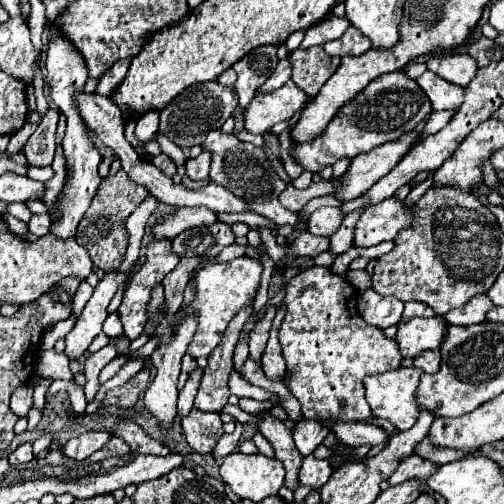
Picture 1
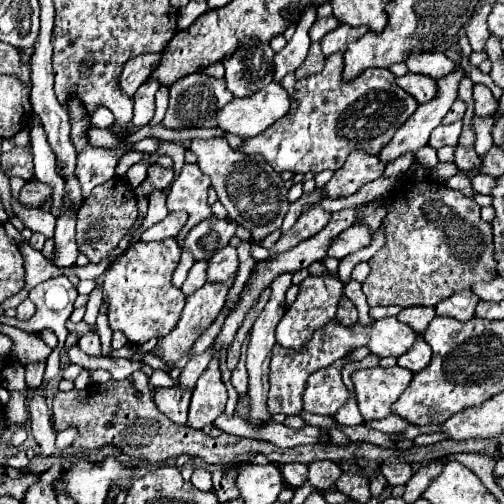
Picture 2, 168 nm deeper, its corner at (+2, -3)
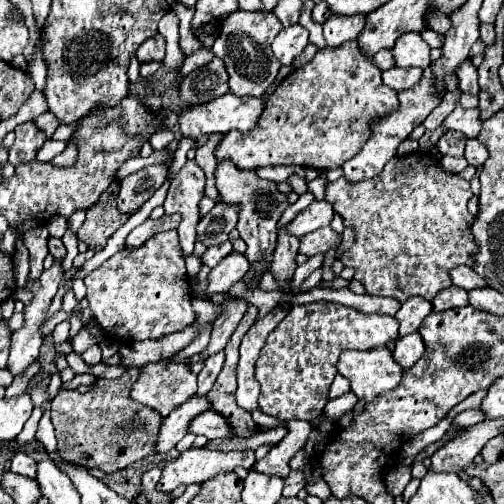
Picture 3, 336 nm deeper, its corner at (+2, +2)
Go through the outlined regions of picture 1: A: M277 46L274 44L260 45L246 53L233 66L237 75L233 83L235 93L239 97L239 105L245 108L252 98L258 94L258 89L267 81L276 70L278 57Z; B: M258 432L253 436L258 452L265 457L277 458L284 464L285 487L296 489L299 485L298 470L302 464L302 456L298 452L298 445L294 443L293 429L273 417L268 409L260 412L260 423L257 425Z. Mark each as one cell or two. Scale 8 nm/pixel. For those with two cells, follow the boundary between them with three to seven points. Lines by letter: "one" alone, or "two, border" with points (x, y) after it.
A: one
B: two, border (259, 431), (273, 448), (275, 457)

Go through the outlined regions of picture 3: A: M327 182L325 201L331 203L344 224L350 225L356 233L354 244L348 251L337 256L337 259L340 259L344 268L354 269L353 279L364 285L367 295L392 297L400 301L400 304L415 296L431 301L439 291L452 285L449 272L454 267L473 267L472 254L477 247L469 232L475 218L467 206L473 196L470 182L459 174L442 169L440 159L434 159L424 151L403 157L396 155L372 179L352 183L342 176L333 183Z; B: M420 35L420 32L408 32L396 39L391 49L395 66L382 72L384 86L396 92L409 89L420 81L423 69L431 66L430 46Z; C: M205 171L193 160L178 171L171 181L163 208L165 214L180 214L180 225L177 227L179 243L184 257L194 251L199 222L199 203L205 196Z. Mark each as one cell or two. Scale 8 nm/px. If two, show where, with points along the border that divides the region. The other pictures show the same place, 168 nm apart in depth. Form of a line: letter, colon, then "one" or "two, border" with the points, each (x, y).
A: one
B: two, border (394, 66), (416, 66), (422, 70)
C: one

